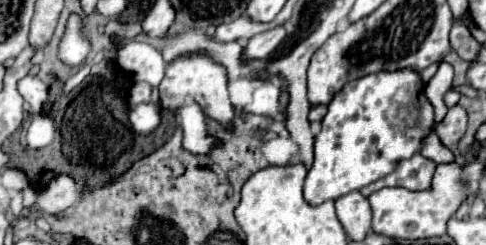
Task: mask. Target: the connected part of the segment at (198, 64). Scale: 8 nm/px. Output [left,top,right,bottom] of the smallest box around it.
[160,55,234,131]

